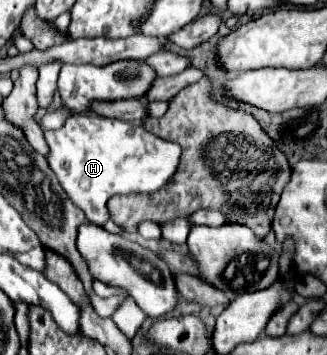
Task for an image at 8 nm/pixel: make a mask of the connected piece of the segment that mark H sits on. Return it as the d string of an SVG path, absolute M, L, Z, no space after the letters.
M74 114L58 130L44 132L50 154L48 164L60 180L60 186L70 200L84 210L92 224L106 224L110 220L106 202L114 194L156 192L172 182L178 170L182 148L174 142L162 140L140 124L130 124L98 114Z

